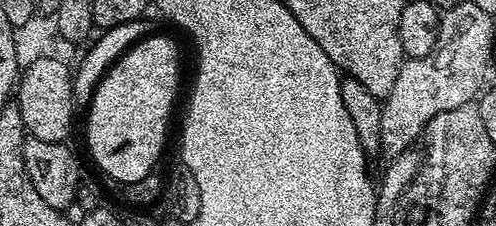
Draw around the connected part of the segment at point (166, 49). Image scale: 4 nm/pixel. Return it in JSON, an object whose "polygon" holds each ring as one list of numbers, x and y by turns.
{"polygon":[[151,33,149,36,142,38,141,41,135,42,99,80,98,86,94,89,94,97,88,105,90,115,86,118,86,146,90,149,90,158,111,178,112,181,118,184,125,184,136,180,141,180,144,176,148,176,156,170,158,165,158,157,162,154,162,149,166,146,166,129,170,126,170,113,174,110,174,101,178,98,178,81,182,78,182,62,178,59,178,46,170,38,165,38,162,34]]}

